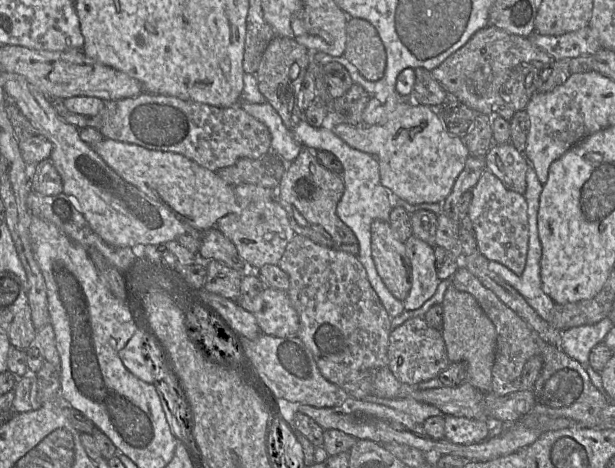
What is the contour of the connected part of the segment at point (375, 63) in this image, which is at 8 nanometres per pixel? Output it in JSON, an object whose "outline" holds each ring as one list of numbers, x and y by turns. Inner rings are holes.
{"outline":[[348,18,346,47,343,56,369,81,382,78,386,52,375,27,361,18]]}

